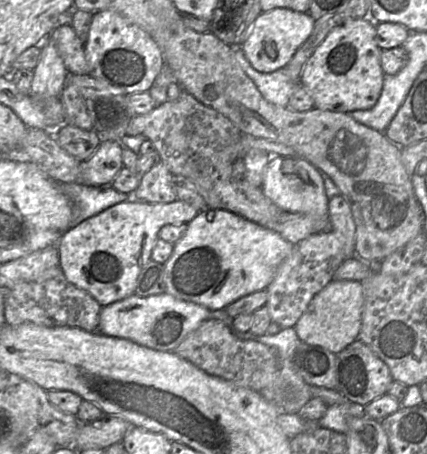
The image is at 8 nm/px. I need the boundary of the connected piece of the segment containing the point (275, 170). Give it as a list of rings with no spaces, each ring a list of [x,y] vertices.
[[[271,156],[264,169],[261,188],[265,196],[284,212],[306,213],[312,216],[329,214],[329,198],[321,172],[299,156]]]

